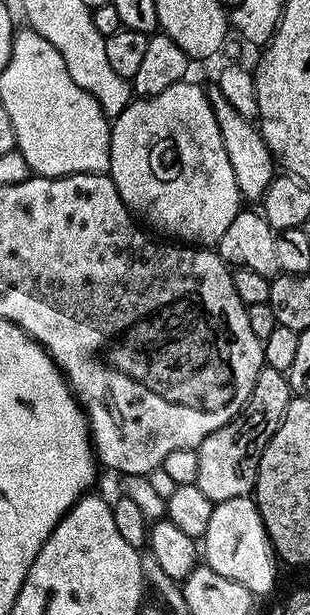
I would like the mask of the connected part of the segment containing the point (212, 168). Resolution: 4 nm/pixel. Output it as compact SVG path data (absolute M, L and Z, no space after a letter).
M190 79L178 81L168 91L160 91L160 95L151 97L139 97L131 100L130 106L119 117L113 118L110 127L110 168L108 175L114 181L116 191L120 191L120 199L126 204L127 209L135 218L147 221L145 224L151 230L159 229L167 233L167 238L177 239L190 247L214 247L217 246L220 235L232 224L232 219L240 211L240 194L236 187L236 175L232 175L232 163L228 163L228 151L224 151L224 139L220 139L220 123L216 123L216 115L212 111L212 103L206 97L206 89L203 86L193 85Z

